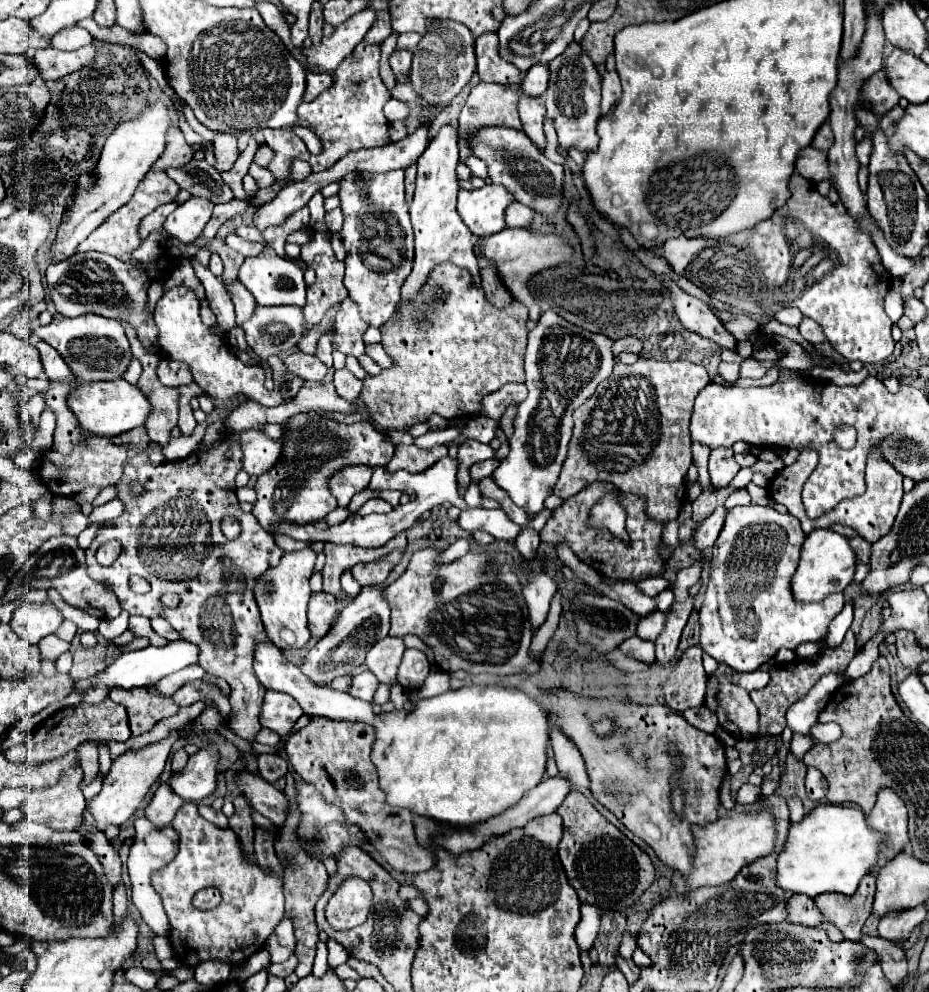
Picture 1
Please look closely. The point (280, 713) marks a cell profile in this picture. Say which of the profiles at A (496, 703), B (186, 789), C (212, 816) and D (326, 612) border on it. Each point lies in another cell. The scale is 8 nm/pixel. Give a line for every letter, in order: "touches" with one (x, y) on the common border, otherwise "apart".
A: touches (290, 696)
B: apart
C: apart
D: apart

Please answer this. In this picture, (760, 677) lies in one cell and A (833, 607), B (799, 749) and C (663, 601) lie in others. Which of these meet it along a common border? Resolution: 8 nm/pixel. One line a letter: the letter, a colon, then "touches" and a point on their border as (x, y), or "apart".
A: touches (744, 671)
B: apart
C: apart

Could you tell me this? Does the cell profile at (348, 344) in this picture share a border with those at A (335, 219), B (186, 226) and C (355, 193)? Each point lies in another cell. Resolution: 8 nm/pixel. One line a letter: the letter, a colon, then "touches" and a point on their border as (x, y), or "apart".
A: apart
B: apart
C: touches (358, 310)

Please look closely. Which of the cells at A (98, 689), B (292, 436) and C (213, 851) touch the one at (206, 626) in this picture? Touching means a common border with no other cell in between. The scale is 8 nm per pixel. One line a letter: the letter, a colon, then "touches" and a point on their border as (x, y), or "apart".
A: touches (197, 647)
B: touches (261, 525)
C: apart

